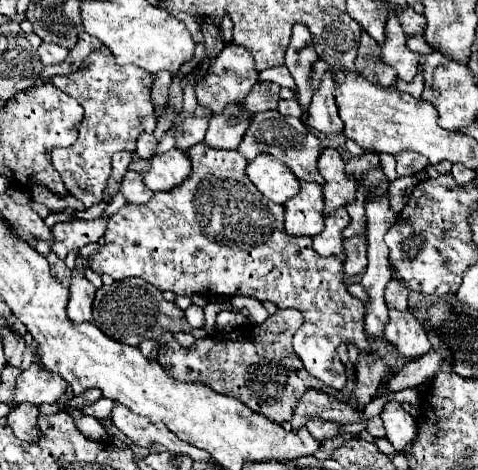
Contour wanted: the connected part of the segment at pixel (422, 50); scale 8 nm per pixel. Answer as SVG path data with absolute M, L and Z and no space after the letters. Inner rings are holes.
M419 34L419 36L409 36L409 38L407 38L407 48L411 48L411 52L415 52L415 54L419 54L419 56L427 56L427 54L433 52L433 50L427 46L427 42L423 40L421 34Z

